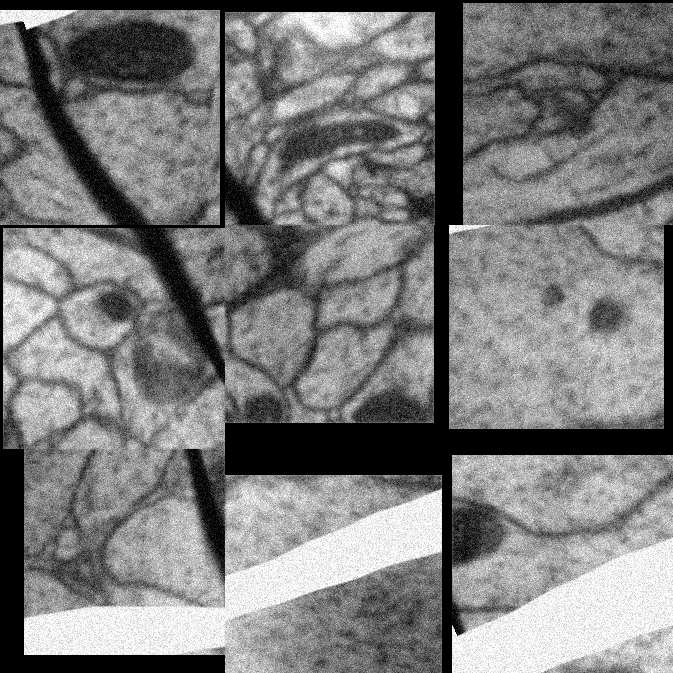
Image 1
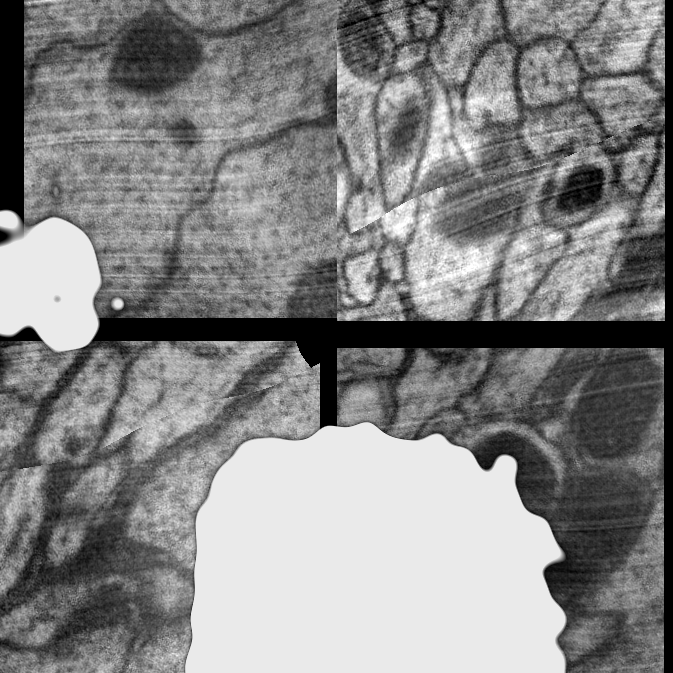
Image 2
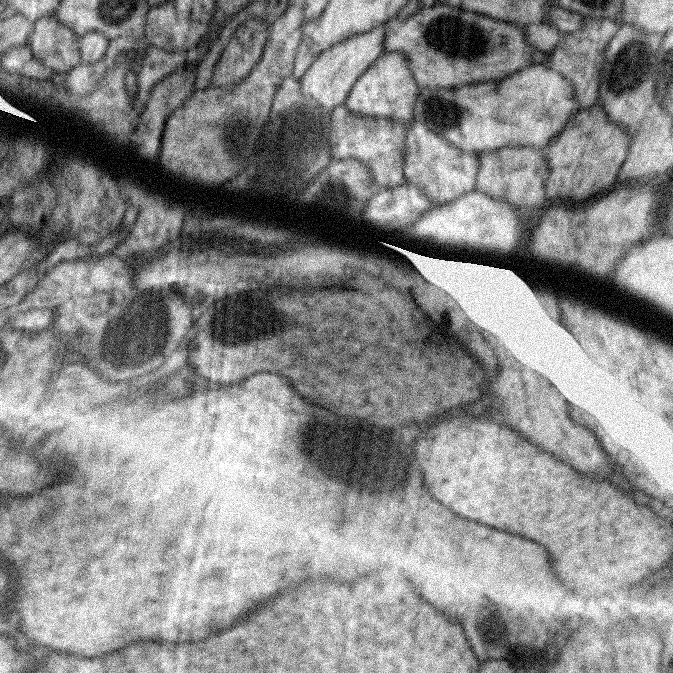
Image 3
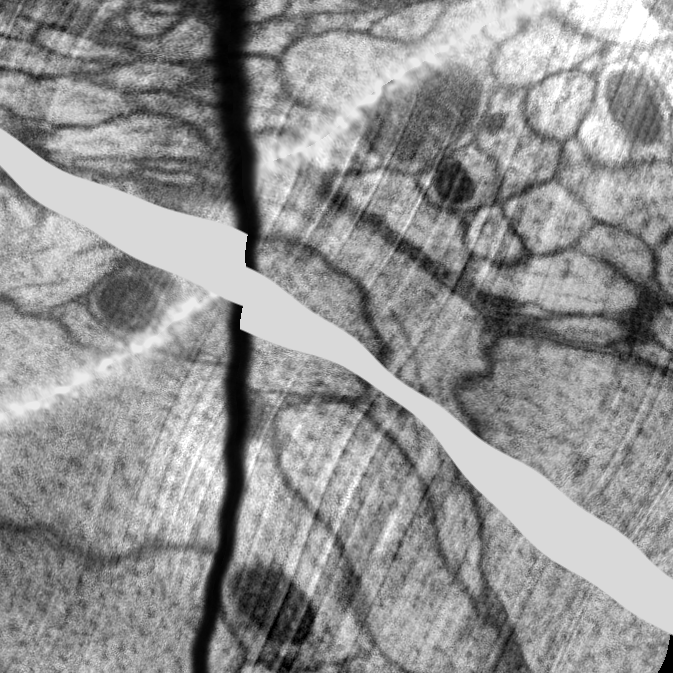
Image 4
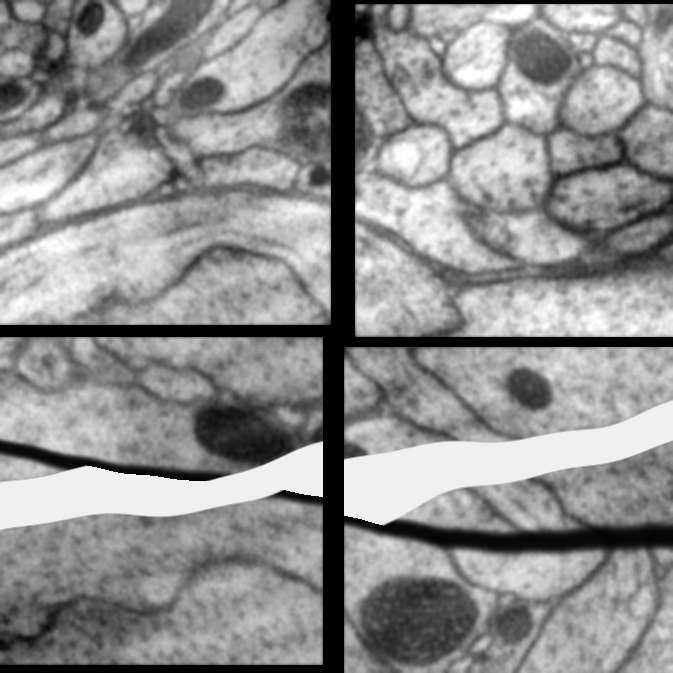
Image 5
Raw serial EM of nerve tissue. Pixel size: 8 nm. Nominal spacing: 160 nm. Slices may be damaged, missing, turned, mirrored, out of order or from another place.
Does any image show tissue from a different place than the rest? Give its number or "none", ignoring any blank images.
none

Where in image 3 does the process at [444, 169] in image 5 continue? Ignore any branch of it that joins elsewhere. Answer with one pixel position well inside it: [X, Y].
[338, 198]

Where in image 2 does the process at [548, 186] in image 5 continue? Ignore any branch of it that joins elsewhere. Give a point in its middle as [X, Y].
[623, 104]

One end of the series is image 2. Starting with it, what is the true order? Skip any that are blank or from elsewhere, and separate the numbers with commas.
2, 3, 4, 1, 5

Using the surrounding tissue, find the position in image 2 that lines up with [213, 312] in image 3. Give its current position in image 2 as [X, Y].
[571, 432]

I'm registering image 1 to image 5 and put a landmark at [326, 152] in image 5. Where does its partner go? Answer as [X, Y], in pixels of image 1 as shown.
[154, 313]

